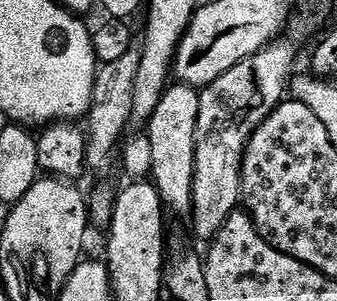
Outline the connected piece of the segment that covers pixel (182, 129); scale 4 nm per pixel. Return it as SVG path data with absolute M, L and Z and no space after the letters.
M174 83L164 91L159 99L158 108L146 121L146 134L153 149L153 164L151 165L152 181L159 189L165 206L172 212L189 214L192 209L193 169L194 169L194 141L197 135L198 109L200 108L200 94L190 86Z

